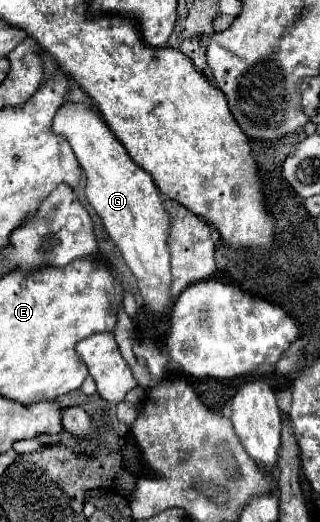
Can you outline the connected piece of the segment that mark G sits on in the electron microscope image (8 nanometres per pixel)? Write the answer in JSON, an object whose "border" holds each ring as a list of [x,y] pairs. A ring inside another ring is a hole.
{"border":[[[64,104],[54,116],[52,130],[68,138],[86,174],[86,198],[102,218],[114,244],[120,248],[130,272],[136,276],[144,304],[156,316],[164,316],[174,306],[174,300],[170,296],[172,274],[168,252],[170,216],[162,204],[152,176],[130,158],[122,142],[106,126],[106,122],[86,104]]]}

